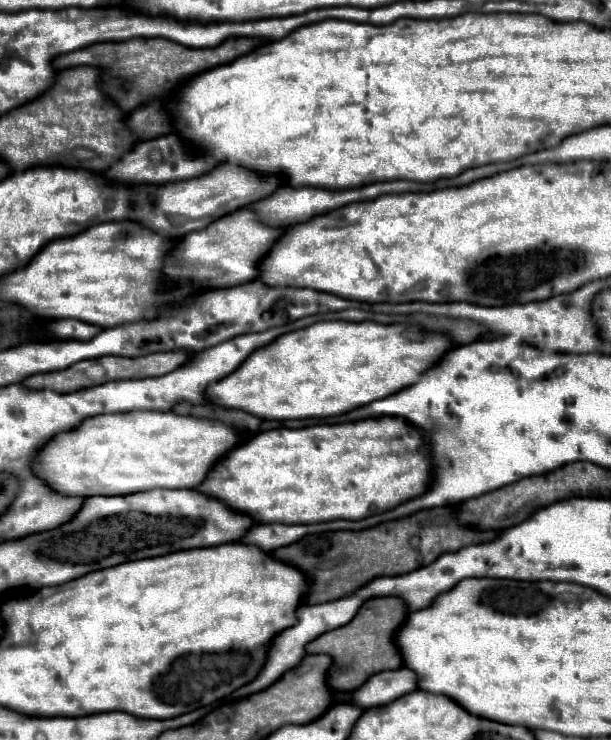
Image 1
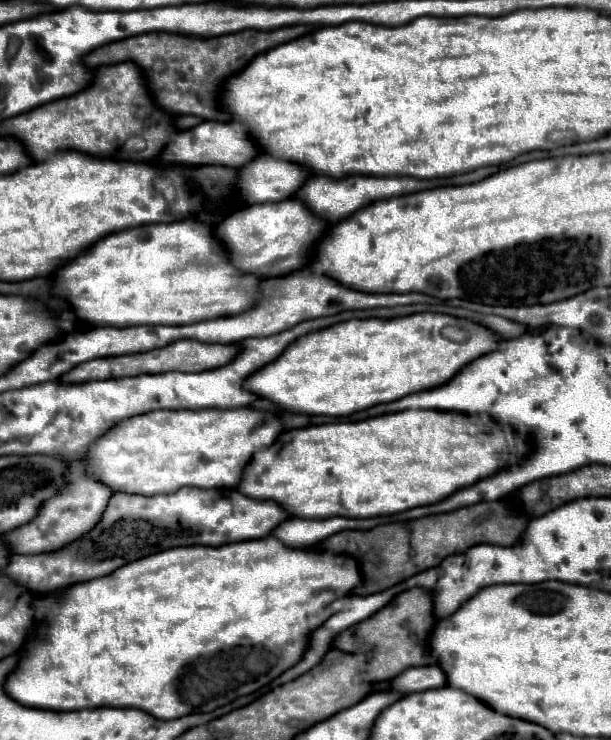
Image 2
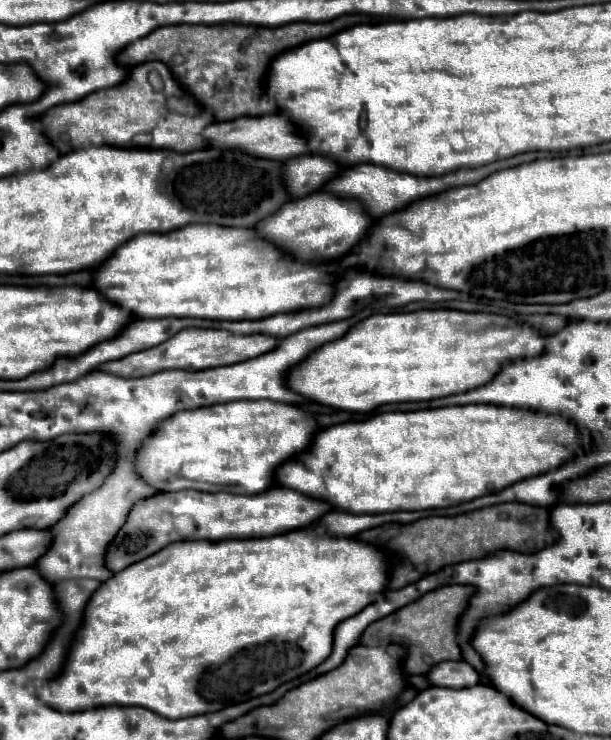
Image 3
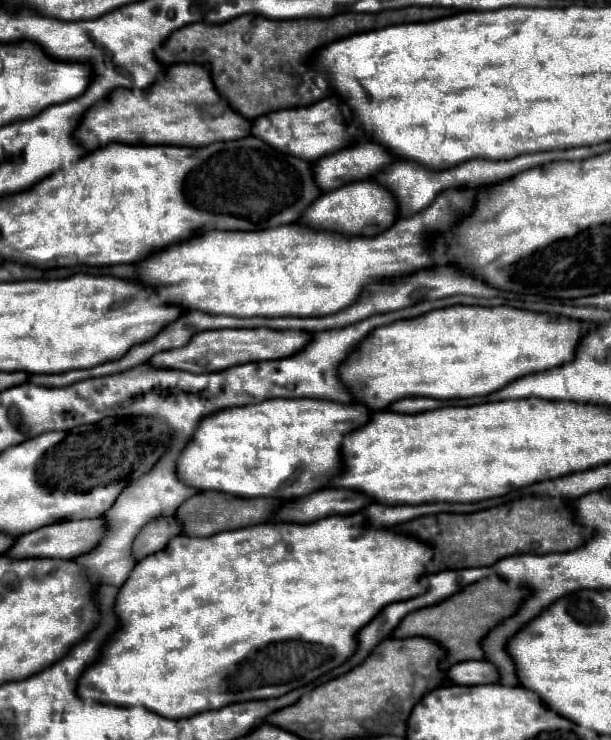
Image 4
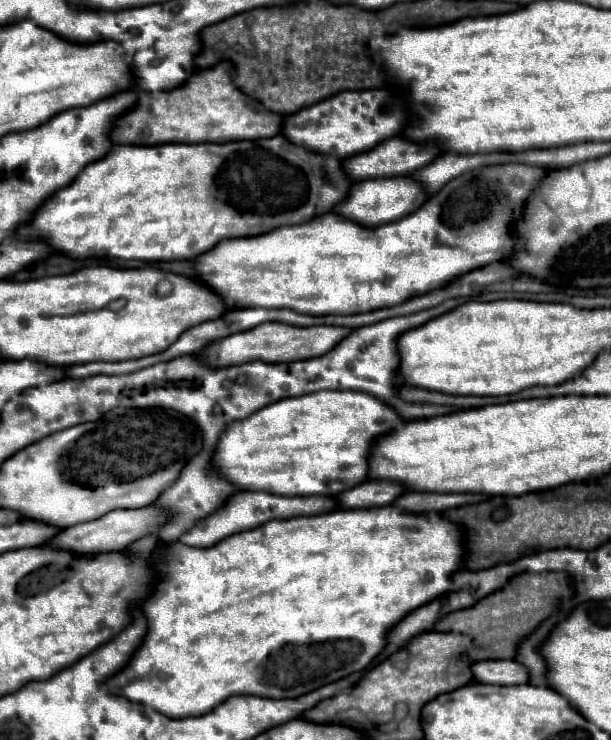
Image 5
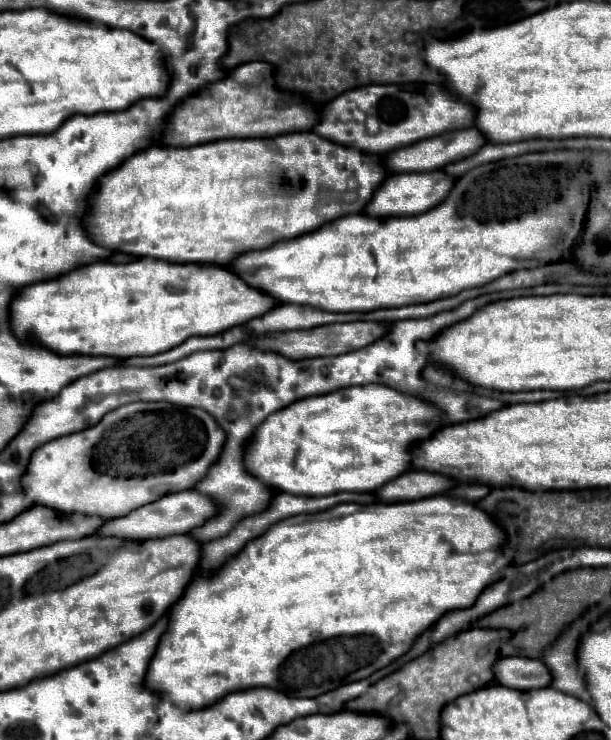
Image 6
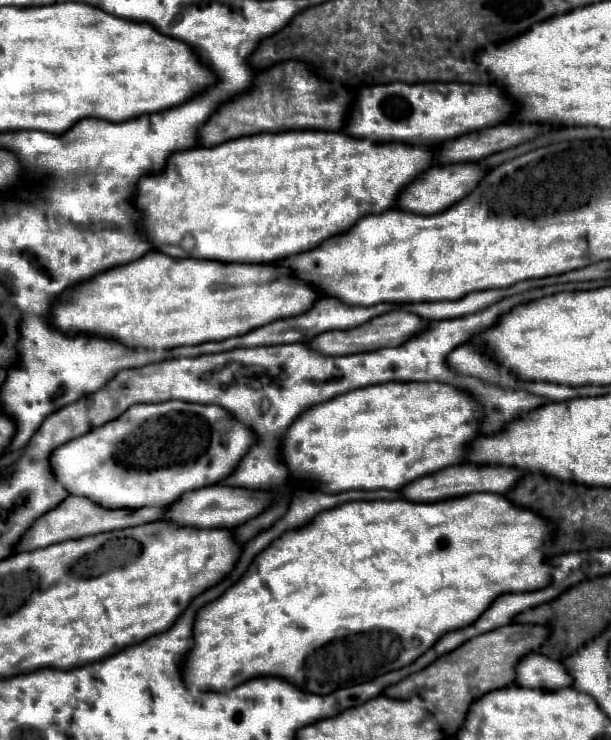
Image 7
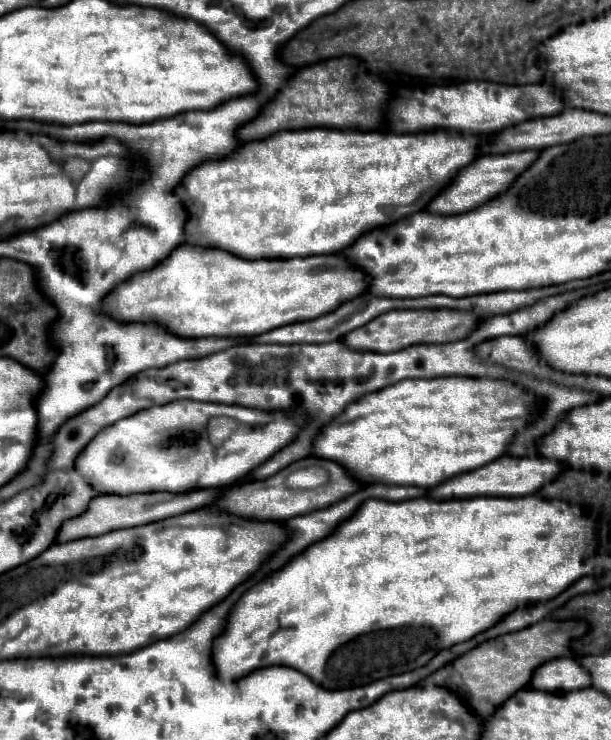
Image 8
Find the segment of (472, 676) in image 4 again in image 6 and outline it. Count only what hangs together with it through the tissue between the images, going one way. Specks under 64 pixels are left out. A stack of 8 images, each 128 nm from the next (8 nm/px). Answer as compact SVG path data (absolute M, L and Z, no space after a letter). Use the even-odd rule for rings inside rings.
M510 656L498 660L494 666L494 674L496 682L516 690L546 688L552 682L552 674L548 666L544 666L544 662L522 656Z

